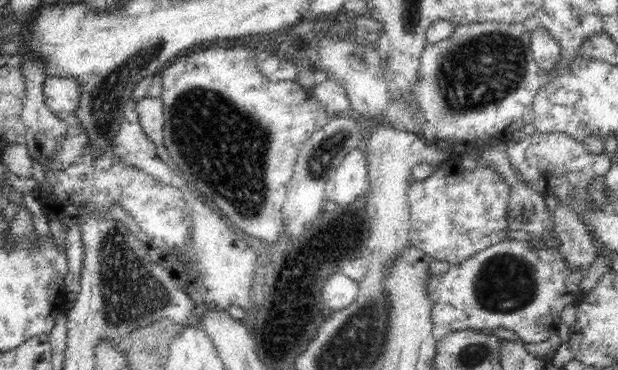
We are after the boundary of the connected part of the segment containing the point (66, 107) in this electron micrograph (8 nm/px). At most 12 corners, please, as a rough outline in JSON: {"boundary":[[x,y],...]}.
{"boundary":[[48,75],[43,81],[47,108],[77,124],[83,96],[73,78]]}

